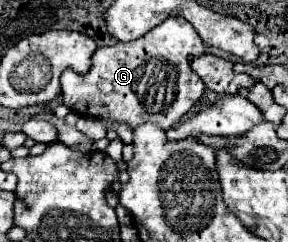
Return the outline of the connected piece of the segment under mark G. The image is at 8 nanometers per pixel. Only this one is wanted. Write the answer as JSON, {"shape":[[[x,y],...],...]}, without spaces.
{"shape":[[[169,17],[165,19],[165,23],[153,27],[141,39],[99,47],[93,53],[93,65],[85,75],[79,75],[67,69],[61,75],[63,103],[83,117],[109,117],[115,121],[123,121],[133,129],[139,127],[141,123],[155,123],[157,127],[167,131],[181,121],[181,117],[193,107],[193,103],[205,91],[203,81],[199,79],[197,73],[191,71],[191,65],[189,65],[189,57],[201,55],[201,51],[205,51],[205,45],[201,43],[201,37],[197,35],[197,31],[193,31],[193,27],[185,19]]]}

